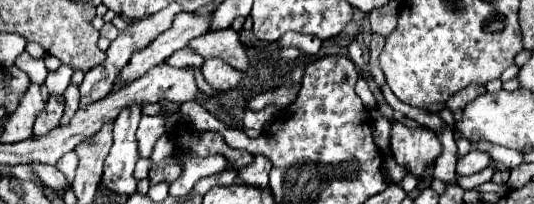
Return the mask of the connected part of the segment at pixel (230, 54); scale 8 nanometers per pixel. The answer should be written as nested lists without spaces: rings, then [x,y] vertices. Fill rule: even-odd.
[[[234,29],[204,33],[202,37],[196,37],[194,41],[190,41],[188,47],[198,51],[204,59],[220,57],[230,65],[234,65],[234,69],[240,69],[240,71],[252,69],[252,61],[246,53],[246,47],[240,43],[240,37]]]

